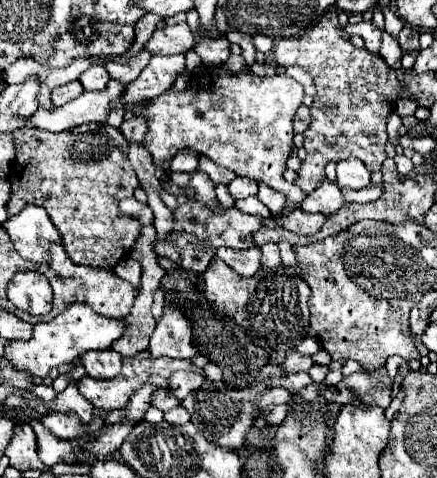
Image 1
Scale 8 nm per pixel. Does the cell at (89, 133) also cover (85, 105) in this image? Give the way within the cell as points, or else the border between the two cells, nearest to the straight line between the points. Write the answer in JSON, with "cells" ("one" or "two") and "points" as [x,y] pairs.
{"cells":"two","points":[[28,124],[40,130],[58,133],[71,130],[73,127],[78,127],[85,123],[104,123]]}

